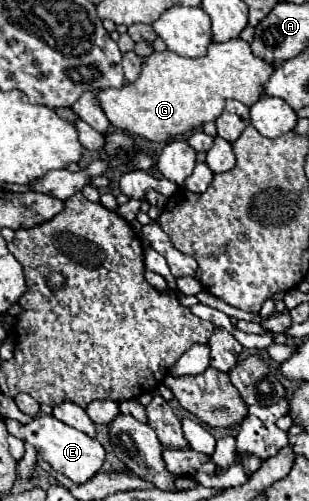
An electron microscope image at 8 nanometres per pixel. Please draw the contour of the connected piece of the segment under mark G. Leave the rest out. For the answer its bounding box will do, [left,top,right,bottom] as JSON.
[99,38,277,142]

